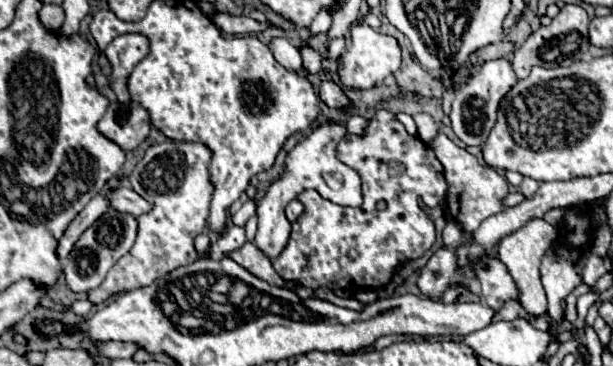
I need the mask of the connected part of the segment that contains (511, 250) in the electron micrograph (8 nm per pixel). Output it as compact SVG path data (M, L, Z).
M531 218L527 226L521 226L519 230L515 230L515 234L509 234L499 242L499 260L507 266L509 274L515 278L515 284L519 286L519 302L529 318L539 318L547 314L547 296L539 280L539 264L545 250L557 240L557 236L559 232L543 218Z

